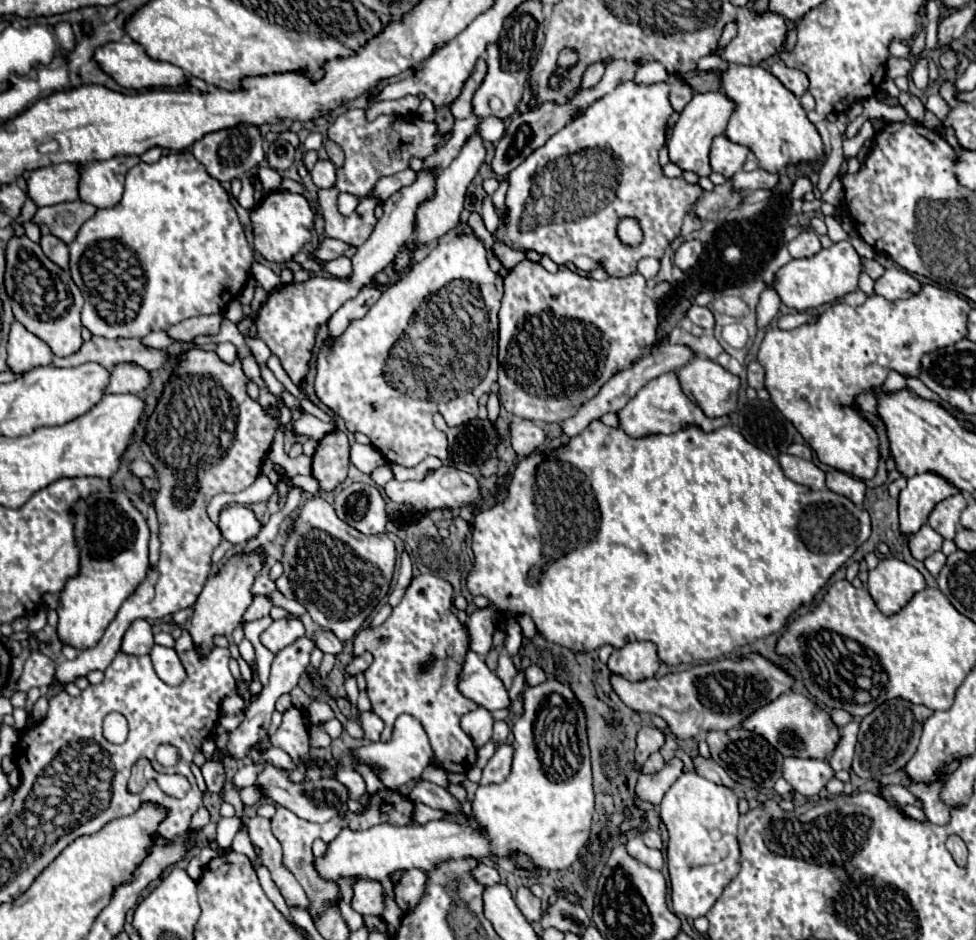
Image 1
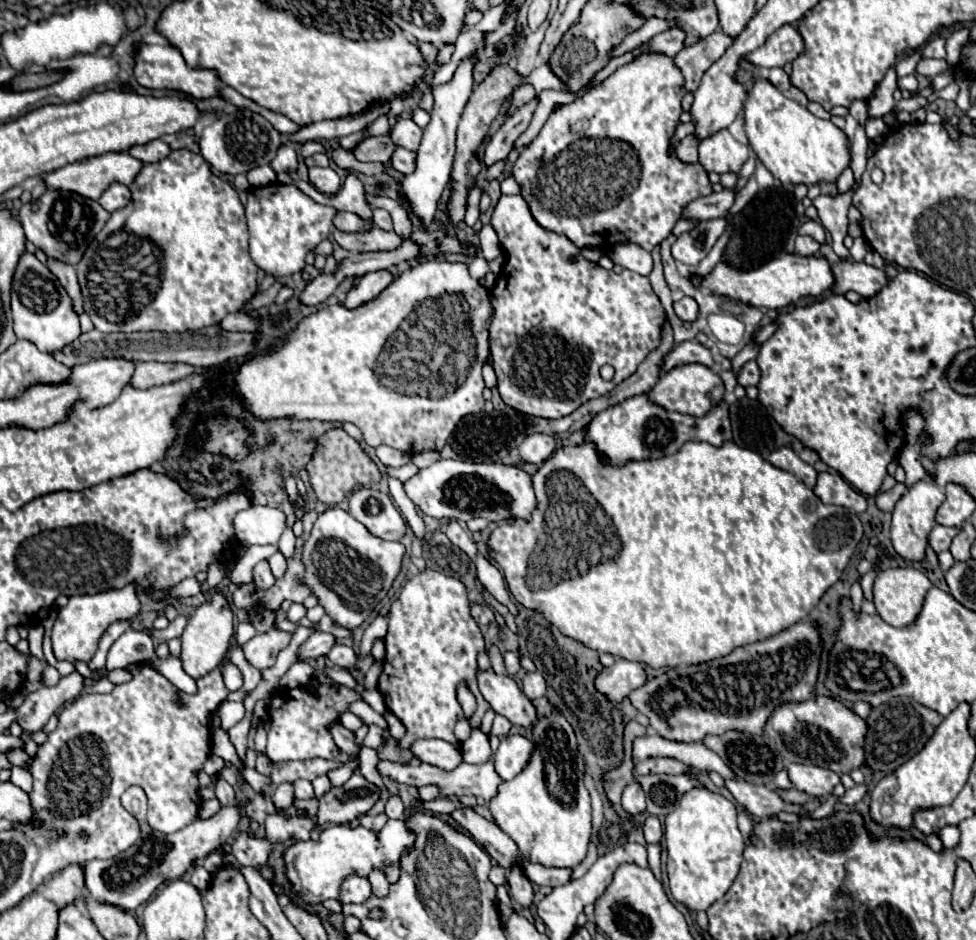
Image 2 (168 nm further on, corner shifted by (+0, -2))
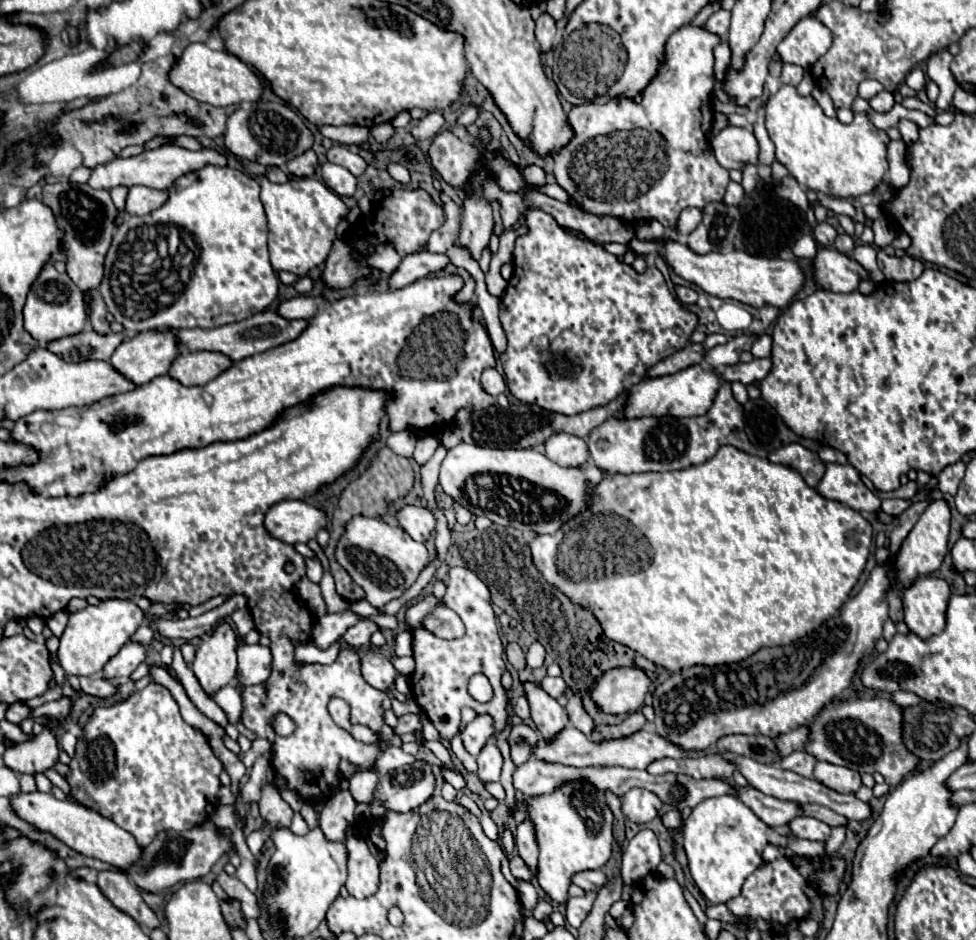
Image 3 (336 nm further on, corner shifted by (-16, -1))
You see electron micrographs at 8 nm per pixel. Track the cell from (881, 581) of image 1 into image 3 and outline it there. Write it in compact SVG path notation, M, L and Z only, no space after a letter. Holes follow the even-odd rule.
M920 576L902 590L904 622L920 638L934 636L944 630L950 586L942 578Z

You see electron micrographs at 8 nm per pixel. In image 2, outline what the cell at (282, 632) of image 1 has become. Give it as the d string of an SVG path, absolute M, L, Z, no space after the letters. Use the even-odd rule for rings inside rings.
M272 627L268 633L258 633L242 645L246 661L256 669L266 669L276 663L276 655L290 643L290 633Z

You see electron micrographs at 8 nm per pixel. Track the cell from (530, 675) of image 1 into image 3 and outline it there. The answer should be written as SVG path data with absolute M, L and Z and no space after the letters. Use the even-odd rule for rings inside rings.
M544 676L542 684L540 684L552 698L560 698L566 692L566 684L562 678L552 678L552 676Z

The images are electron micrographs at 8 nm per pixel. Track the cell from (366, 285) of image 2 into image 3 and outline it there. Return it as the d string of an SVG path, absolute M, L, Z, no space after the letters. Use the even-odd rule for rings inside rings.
M414 252L406 254L400 262L400 266L390 274L388 286L390 290L404 288L432 272L442 270L448 264L448 258L444 254L430 254L430 252Z

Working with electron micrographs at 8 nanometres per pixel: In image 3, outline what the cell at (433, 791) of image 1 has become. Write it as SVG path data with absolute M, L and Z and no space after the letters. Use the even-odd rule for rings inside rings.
M584 870L572 876L572 882L582 890L600 890L606 884L606 876L602 870Z

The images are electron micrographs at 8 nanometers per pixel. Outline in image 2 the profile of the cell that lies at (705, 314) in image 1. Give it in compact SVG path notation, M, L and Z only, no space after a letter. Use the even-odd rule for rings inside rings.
M682 297L680 301L674 301L674 311L682 321L694 321L698 317L698 305L692 297Z

